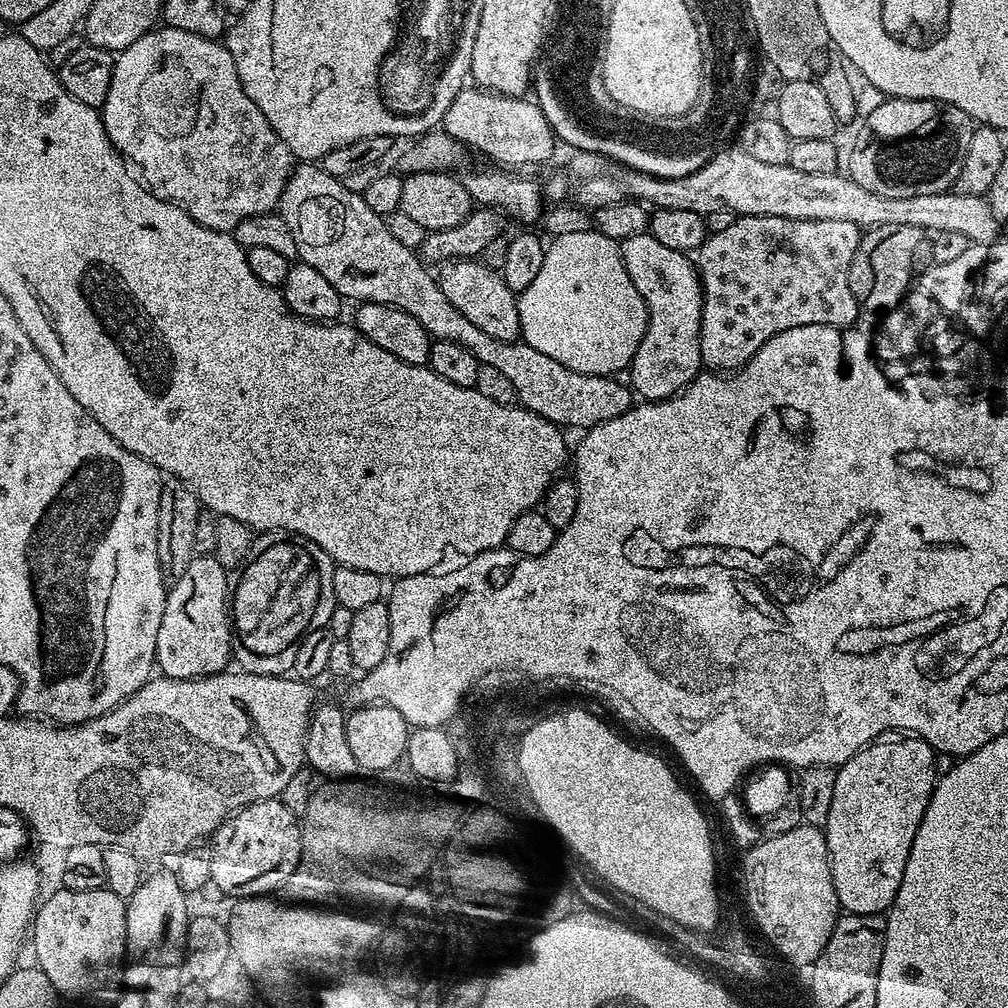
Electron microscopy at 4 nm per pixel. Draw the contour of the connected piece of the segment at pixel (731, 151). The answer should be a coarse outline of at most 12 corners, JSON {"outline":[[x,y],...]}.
{"outline":[[728,146],[694,174],[625,171],[668,210],[918,226],[993,244],[983,196],[886,198]]}

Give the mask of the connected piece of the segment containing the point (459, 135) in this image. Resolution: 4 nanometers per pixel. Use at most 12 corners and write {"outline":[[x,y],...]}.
{"outline":[[466,86],[442,130],[500,166],[558,145],[535,99]]}

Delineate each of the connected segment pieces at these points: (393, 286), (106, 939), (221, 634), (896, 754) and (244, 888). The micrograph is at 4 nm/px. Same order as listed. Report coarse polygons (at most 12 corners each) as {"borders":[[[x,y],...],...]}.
{"borders":[[[293,167],[278,215],[345,301],[400,308],[502,370],[519,407],[579,430],[627,383],[493,338],[361,193]],[[61,887],[36,909],[34,964],[61,997],[104,1000],[126,902]],[[193,555],[168,588],[156,668],[175,680],[233,659],[229,573]],[[919,736],[836,768],[822,831],[845,913],[892,907],[932,791]],[[279,798],[239,808],[210,837],[231,898],[283,888],[301,821]]]}

